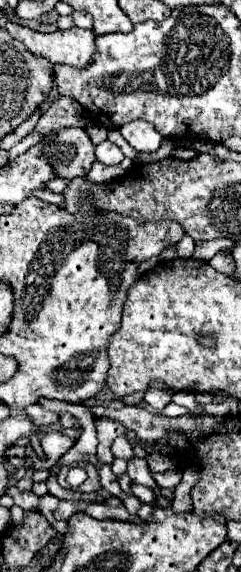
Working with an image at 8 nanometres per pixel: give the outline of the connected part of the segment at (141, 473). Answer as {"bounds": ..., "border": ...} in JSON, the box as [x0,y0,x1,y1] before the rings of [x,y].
{"bounds":[128,459,162,491],"border":[[[132,459],[132,461],[128,461],[128,475],[130,475],[130,479],[132,479],[132,483],[138,483],[138,485],[146,485],[146,487],[150,487],[152,491],[162,491],[160,487],[158,487],[158,483],[154,481],[154,477],[152,477],[152,473],[150,473],[150,469],[148,469],[148,463],[144,461],[144,459]]]}

